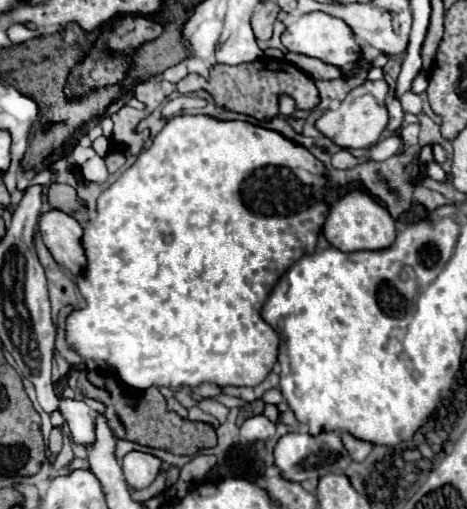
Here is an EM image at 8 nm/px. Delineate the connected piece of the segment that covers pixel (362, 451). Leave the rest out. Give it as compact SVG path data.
M347 431L341 433L341 439L345 441L345 447L349 449L349 455L351 455L351 459L355 459L355 461L363 461L363 459L369 455L369 451L373 449L373 443L361 441L361 439L353 437L353 435L347 433Z

